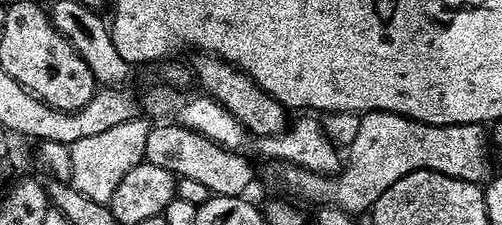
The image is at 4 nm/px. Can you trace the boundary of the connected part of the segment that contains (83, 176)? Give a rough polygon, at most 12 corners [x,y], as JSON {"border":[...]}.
{"border":[[127,121],[70,147],[72,188],[107,205],[144,161],[149,122]]}

